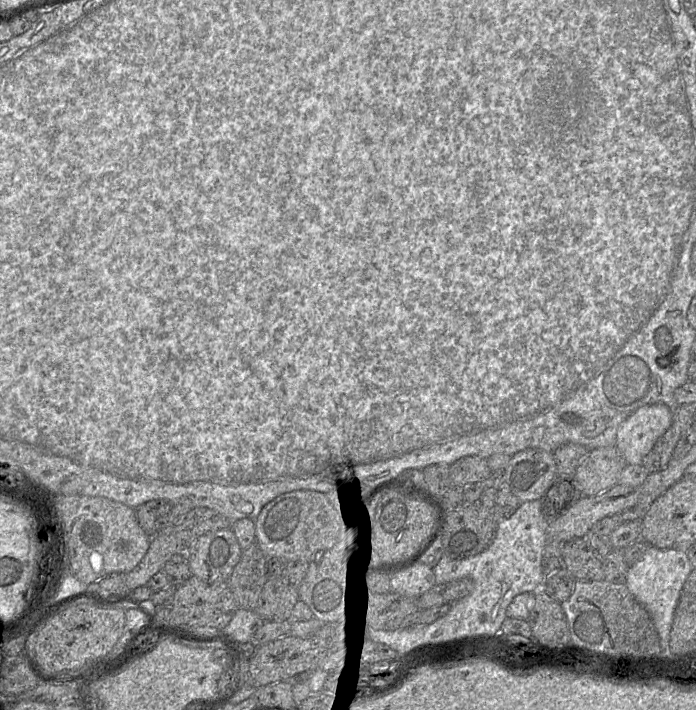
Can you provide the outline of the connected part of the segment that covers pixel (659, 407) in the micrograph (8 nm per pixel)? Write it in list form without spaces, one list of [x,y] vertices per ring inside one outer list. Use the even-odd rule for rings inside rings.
[[[665,404],[646,405],[619,425],[615,446],[628,465],[642,465],[643,458],[671,426],[673,409]]]

